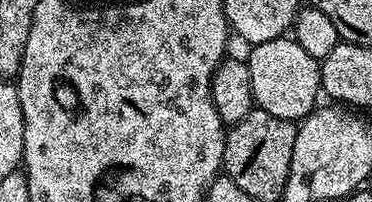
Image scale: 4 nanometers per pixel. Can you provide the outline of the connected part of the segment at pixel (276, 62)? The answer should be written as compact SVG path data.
M281 37L274 41L262 41L251 48L252 51L246 55L246 62L250 69L250 89L252 90L252 102L259 110L266 113L274 113L274 117L282 117L293 121L302 121L311 115L318 106L321 98L320 89L320 64L317 59L310 57L302 45L298 45L295 38Z

